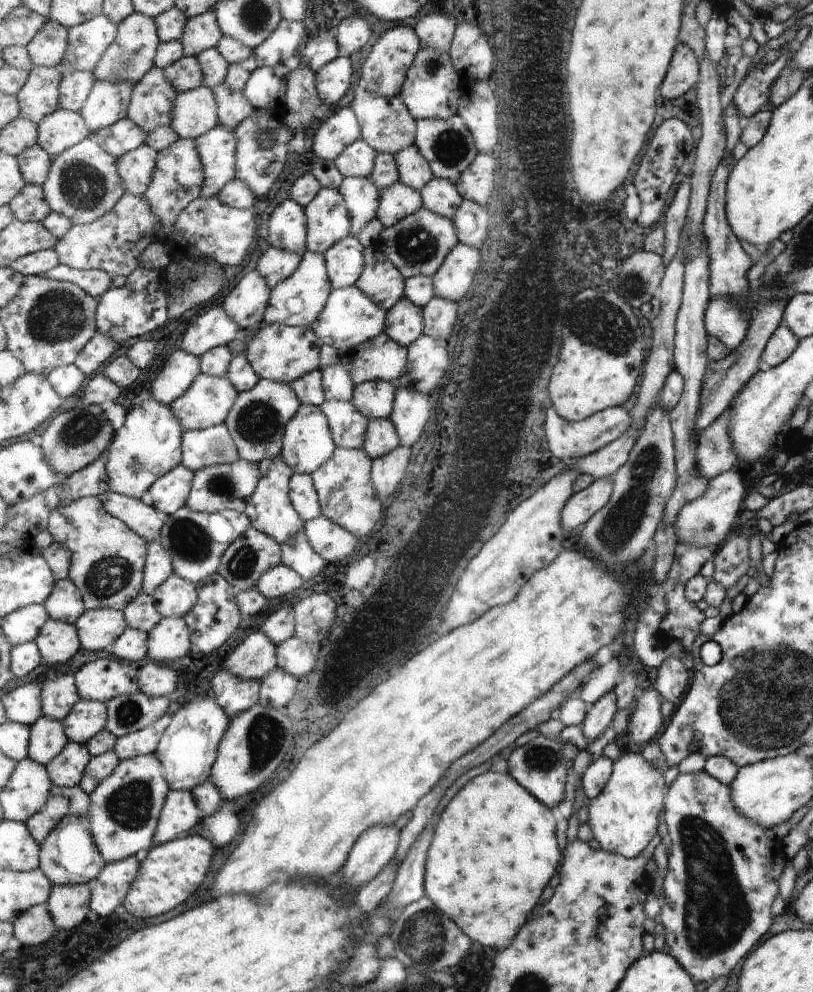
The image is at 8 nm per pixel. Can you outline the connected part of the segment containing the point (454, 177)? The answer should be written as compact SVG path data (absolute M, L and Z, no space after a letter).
M458 113L444 120L418 120L415 145L428 161L434 178L448 179L454 184L458 182L458 178L470 166L470 163L474 162L478 154L474 136Z

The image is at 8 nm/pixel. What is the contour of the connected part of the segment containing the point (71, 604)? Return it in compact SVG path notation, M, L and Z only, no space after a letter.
M70 578L56 583L55 591L45 605L48 612L51 613L51 618L71 622L72 624L77 624L78 619L84 616L88 610L82 592L79 590L78 585Z

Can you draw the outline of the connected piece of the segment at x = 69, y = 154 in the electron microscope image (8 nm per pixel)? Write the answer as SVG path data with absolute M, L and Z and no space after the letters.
M92 136L69 148L54 160L51 174L43 187L52 210L69 216L75 225L89 225L104 218L127 194L126 184L119 171L119 158L109 153Z

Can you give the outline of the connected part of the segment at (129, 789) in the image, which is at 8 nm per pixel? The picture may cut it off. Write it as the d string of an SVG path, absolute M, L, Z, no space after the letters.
M157 753L123 760L91 794L90 828L108 864L135 857L140 850L150 851L154 846L158 822L172 790L162 766Z

